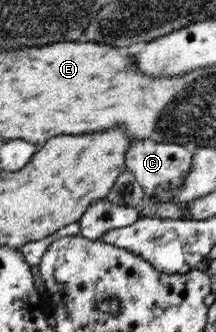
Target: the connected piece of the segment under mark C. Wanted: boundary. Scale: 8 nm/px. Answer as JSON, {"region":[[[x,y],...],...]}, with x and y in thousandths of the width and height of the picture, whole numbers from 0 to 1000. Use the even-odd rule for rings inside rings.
{"region":[[[704,419],[630,422],[583,461],[583,500],[620,527],[671,587],[713,587],[722,566],[796,569],[838,557],[884,509],[894,461],[852,449],[843,434],[745,431]]]}

